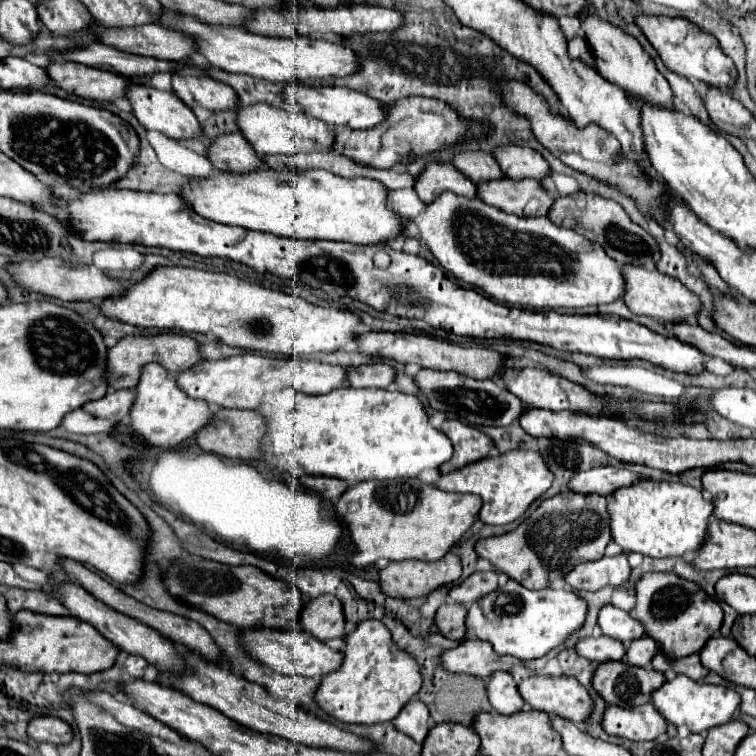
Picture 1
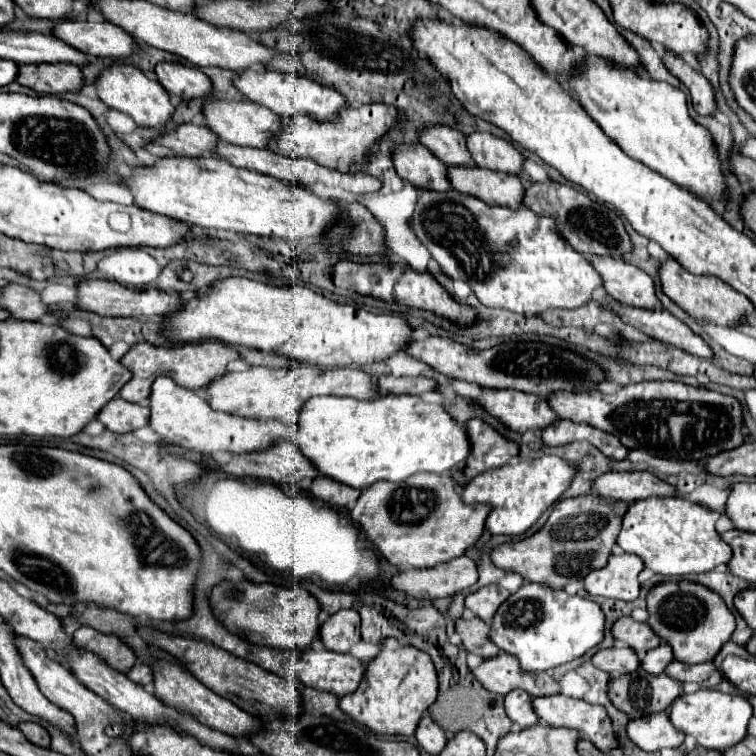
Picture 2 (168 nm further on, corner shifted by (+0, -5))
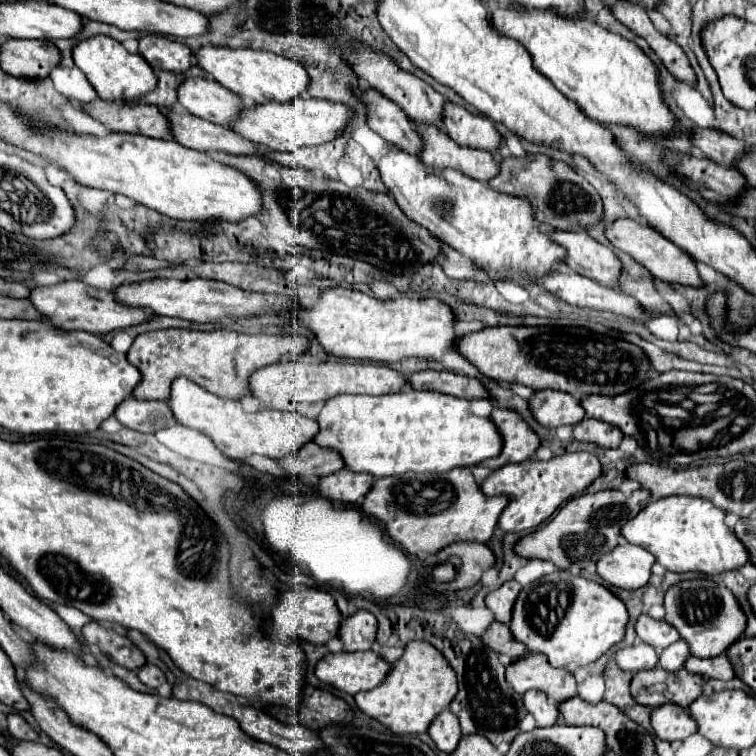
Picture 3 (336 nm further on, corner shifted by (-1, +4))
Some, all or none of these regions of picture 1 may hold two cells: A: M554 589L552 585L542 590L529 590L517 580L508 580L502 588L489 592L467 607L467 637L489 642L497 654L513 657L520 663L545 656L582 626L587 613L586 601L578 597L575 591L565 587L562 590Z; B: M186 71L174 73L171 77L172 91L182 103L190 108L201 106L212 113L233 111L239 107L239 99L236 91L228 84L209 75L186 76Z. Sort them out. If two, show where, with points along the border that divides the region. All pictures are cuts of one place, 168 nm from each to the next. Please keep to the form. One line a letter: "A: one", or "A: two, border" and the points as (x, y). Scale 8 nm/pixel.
A: one
B: one

